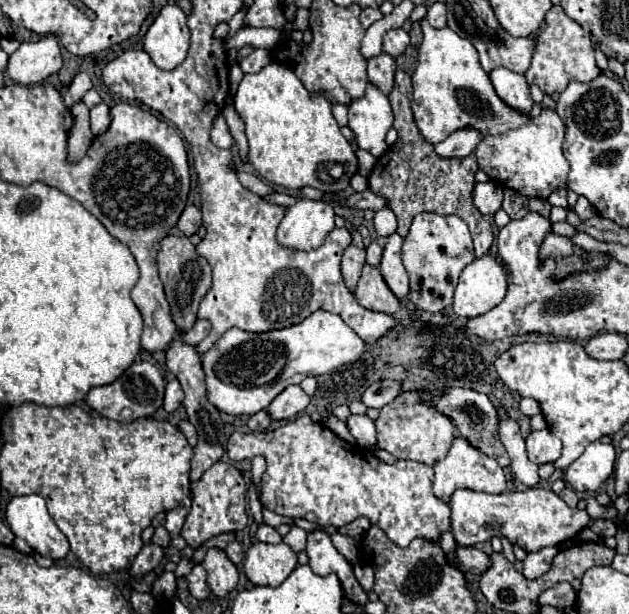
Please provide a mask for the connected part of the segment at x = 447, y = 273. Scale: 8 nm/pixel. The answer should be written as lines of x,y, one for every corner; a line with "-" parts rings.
422,212
412,220
408,236
402,246
402,260
410,276
410,300
416,308
426,312
442,312
452,304
454,288
460,272
474,260
472,236
464,220
458,216
440,216
434,212

